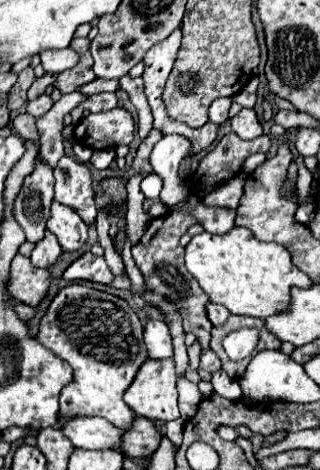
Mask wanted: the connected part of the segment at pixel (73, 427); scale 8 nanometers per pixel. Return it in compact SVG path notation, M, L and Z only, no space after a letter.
M73 418L61 430L77 448L83 450L119 450L123 442L123 432L101 418Z

